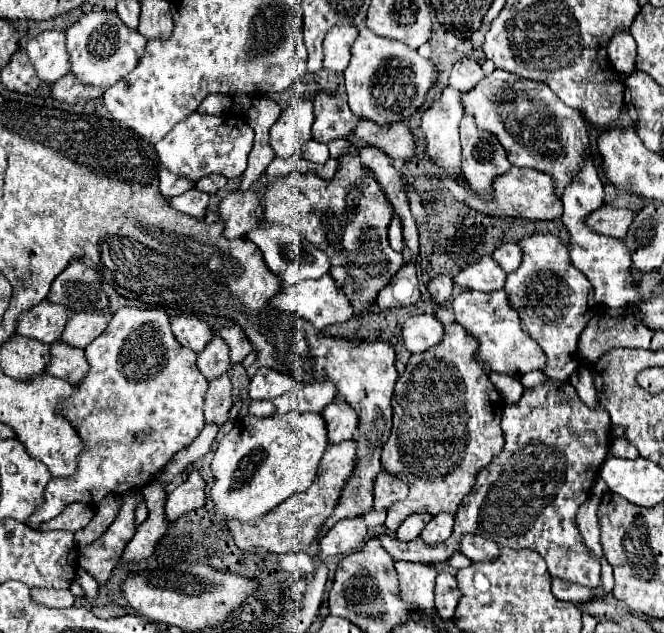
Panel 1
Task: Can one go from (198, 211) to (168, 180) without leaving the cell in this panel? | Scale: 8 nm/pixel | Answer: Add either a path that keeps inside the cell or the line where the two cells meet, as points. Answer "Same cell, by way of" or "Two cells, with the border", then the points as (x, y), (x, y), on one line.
Two cells, with the border (167, 199), (169, 197), (179, 196), (180, 194), (186, 193), (188, 190), (191, 190), (193, 187), (195, 187)

